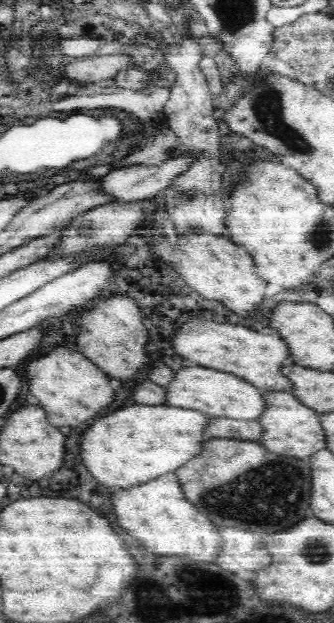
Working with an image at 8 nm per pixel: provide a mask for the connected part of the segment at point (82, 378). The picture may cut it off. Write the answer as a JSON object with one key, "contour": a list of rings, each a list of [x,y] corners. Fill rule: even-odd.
{"contour":[[[62,346],[54,348],[50,356],[46,354],[38,360],[32,360],[26,366],[26,376],[31,398],[46,411],[50,424],[58,424],[58,428],[76,428],[94,416],[100,416],[100,412],[114,400],[114,390],[104,371],[81,352],[72,352]]]}

